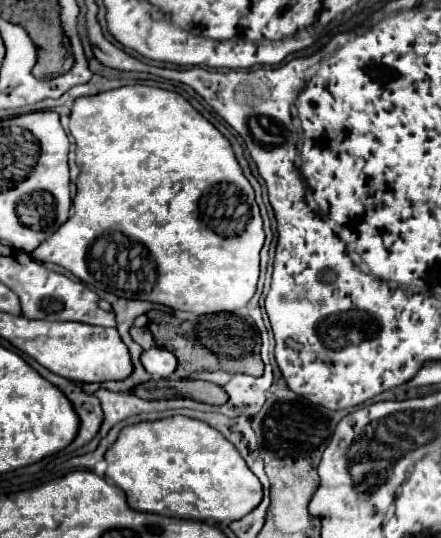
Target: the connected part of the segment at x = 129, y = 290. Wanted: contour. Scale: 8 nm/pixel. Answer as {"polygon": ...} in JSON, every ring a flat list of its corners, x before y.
{"polygon":[[122,86,110,92,102,92,96,96,84,96,74,102,70,114,70,134,76,140,76,164,80,168,78,176,78,194,74,198,74,216,62,224,48,242,42,242,32,258,40,258,40,262,52,262,66,270,70,270,84,284,110,290,120,298,142,298,146,302,158,302,174,310,184,310,192,314,214,314,214,312,236,312,244,308,256,292,258,282,258,264,260,250,264,246,264,230,258,204,254,200,254,190,244,176,230,142,200,114,196,112,182,96,170,90,154,88,154,86]]}

